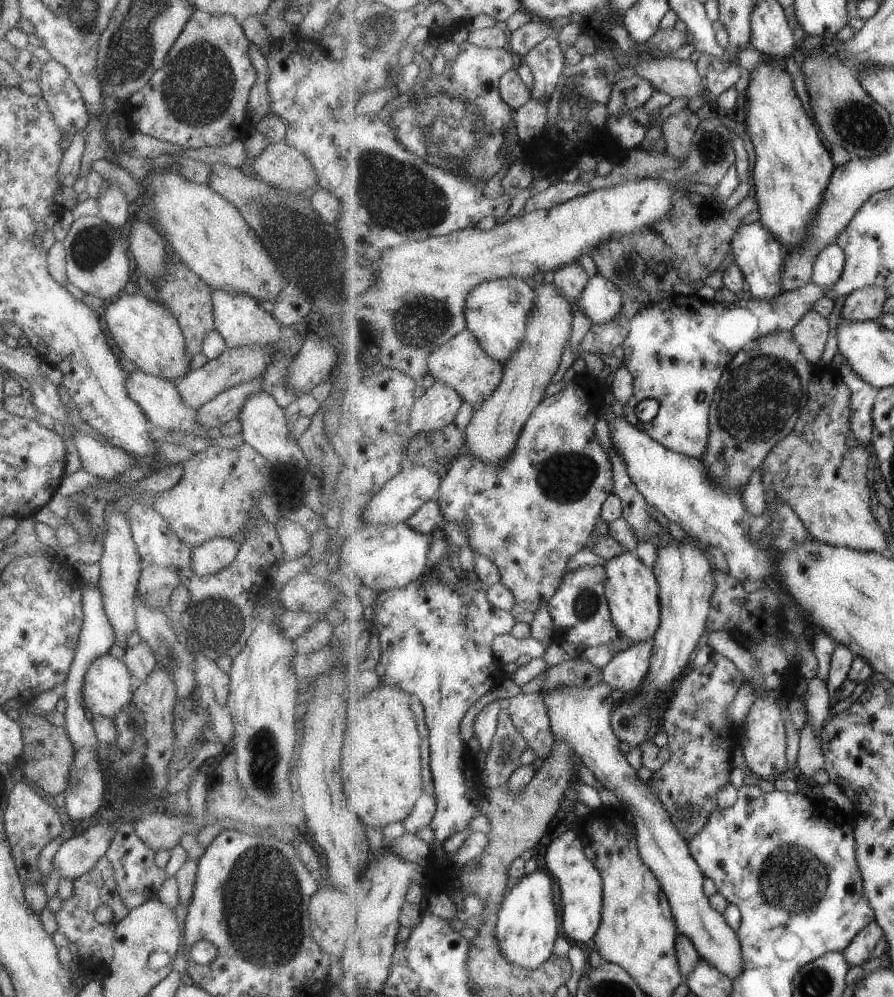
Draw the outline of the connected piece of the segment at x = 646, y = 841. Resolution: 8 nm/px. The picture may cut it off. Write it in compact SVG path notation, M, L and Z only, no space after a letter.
M605 682L595 686L567 686L542 692L543 700L549 708L551 726L555 738L573 746L581 763L593 773L607 792L613 792L620 807L630 810L633 826L636 828L638 847L643 862L651 868L666 891L674 910L678 931L691 938L703 960L709 961L717 970L737 980L745 970L743 948L737 931L727 924L727 918L710 902L703 892L705 875L696 861L687 839L673 824L672 814L667 812L663 801L641 780L637 770L629 764L621 750L621 741L611 724L613 710L613 689Z

